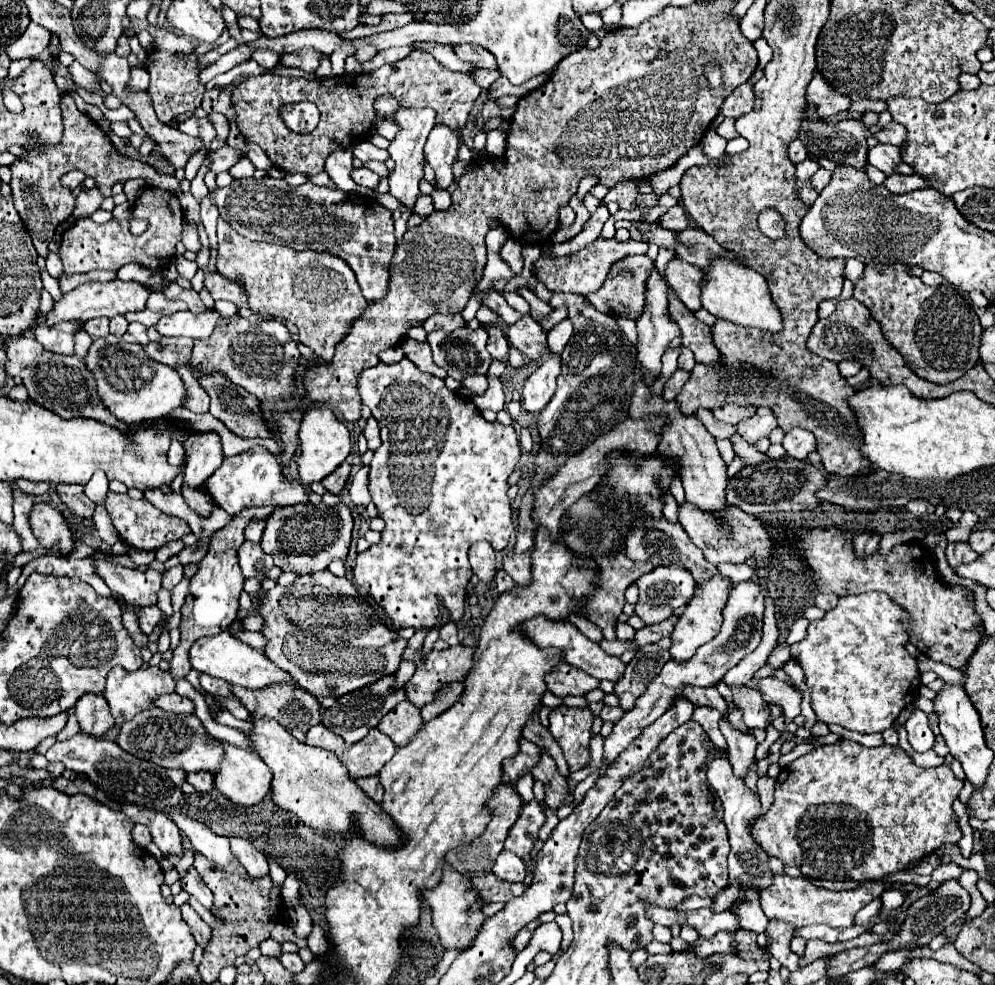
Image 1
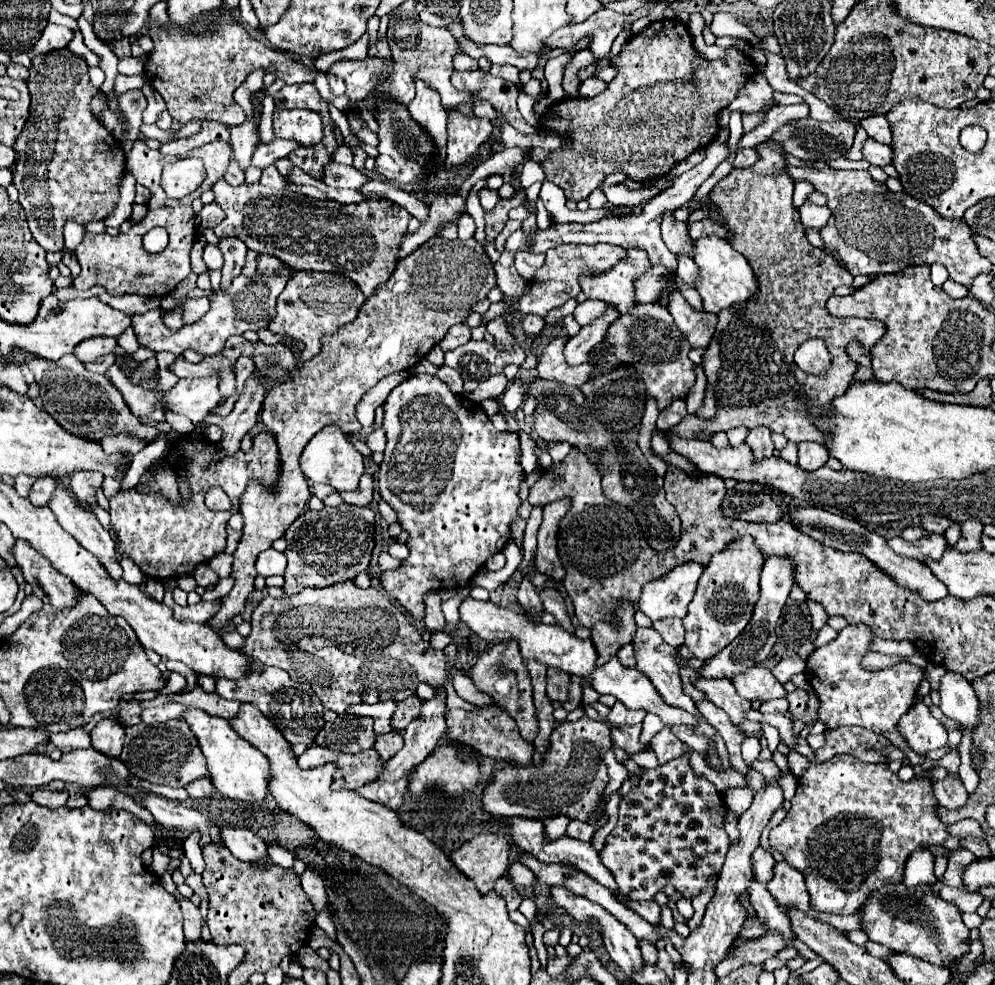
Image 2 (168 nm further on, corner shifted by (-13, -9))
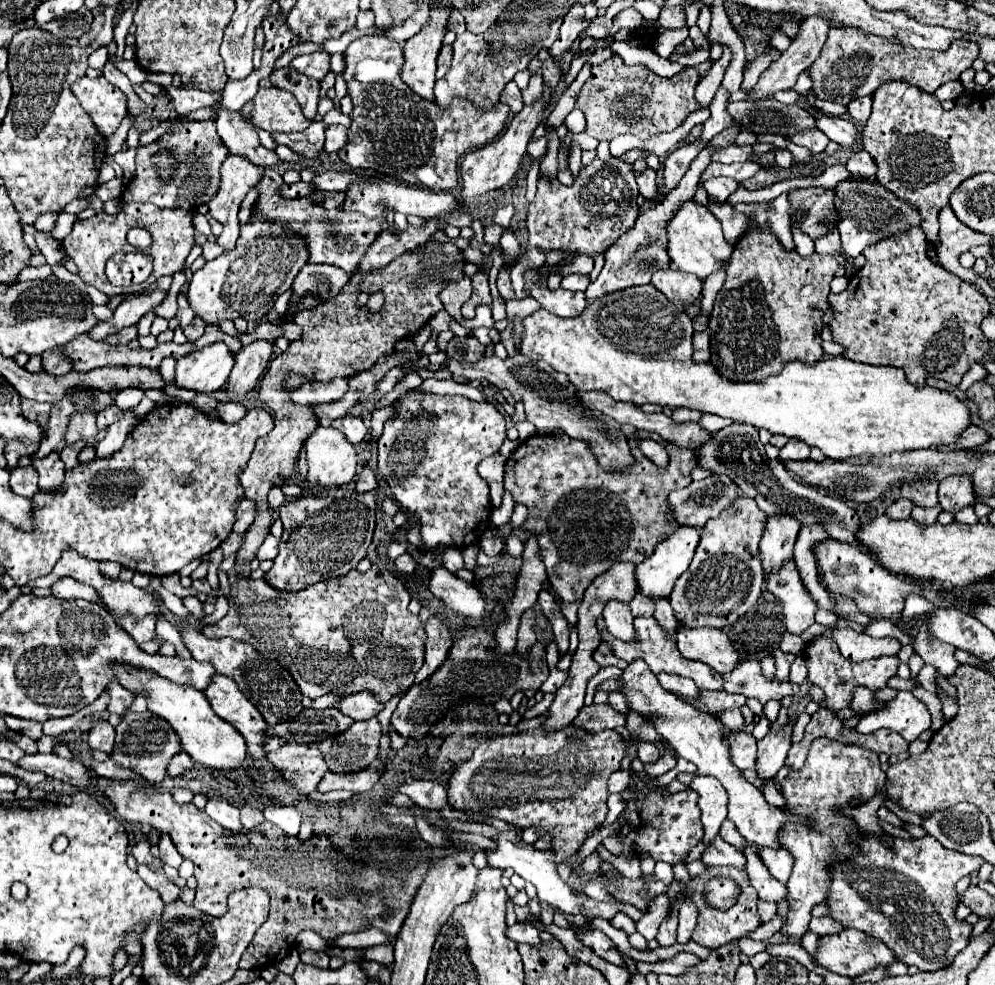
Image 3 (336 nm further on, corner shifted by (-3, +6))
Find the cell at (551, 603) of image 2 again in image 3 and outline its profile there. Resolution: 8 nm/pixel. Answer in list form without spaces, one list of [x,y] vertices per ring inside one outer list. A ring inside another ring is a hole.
[[[553,611],[553,613],[551,613],[549,623],[551,623],[553,639],[555,639],[557,647],[559,647],[559,653],[565,655],[567,649],[569,649],[569,623],[567,623],[567,619],[563,617],[563,613],[559,613],[559,611]]]

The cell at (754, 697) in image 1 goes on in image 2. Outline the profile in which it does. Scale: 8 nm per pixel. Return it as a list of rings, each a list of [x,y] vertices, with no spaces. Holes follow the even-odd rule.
[[[699,676],[693,686],[705,694],[705,698],[709,702],[713,702],[715,706],[719,706],[721,710],[725,710],[731,718],[733,724],[739,726],[739,722],[745,718],[743,714],[751,708],[749,700],[743,700],[737,692],[735,686],[729,680],[717,680],[717,678],[705,678]]]

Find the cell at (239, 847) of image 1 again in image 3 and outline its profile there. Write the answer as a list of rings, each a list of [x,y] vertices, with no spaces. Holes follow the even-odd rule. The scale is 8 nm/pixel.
[[[209,799],[205,813],[215,819],[221,827],[239,833],[241,831],[241,819],[239,819],[239,809],[227,801],[217,801],[217,799]]]

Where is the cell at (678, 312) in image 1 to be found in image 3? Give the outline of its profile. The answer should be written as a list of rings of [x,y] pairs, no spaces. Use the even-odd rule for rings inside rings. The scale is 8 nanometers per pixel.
[[[669,269],[669,271],[657,271],[651,279],[651,283],[665,295],[669,301],[673,301],[681,311],[685,311],[685,305],[689,301],[695,301],[701,295],[703,283],[687,273]]]

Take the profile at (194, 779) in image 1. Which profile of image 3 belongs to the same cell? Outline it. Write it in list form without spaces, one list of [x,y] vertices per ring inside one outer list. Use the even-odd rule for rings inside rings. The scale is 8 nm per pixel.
[[[181,751],[179,755],[175,755],[171,759],[167,773],[169,773],[169,777],[179,777],[179,775],[185,775],[187,771],[191,771],[191,769],[193,769],[193,759],[185,751]]]

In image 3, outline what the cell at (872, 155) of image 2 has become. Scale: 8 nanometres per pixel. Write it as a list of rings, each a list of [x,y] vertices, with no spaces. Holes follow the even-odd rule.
[[[815,115],[817,119],[817,127],[835,143],[839,143],[841,147],[855,147],[861,139],[859,135],[859,127],[851,121],[851,119],[841,119],[841,117],[833,117],[833,115]]]

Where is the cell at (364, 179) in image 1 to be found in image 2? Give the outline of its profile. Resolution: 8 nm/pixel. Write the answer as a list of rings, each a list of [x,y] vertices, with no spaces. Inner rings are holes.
[[[329,162],[323,168],[323,182],[327,186],[333,188],[361,188],[369,178],[365,178],[359,170],[355,170],[353,166],[343,166],[343,164],[335,164]]]

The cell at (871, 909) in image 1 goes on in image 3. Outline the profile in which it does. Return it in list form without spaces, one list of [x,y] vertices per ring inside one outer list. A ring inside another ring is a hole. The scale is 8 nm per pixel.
[[[715,837],[711,847],[703,853],[703,863],[713,865],[713,867],[723,867],[723,865],[733,865],[741,871],[745,871],[745,855],[737,851],[733,845],[723,841],[723,837]]]

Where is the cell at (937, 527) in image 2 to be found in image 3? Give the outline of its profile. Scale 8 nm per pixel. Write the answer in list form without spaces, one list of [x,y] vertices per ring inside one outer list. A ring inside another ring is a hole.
[[[909,481],[901,485],[901,493],[917,507],[937,507],[937,483],[935,481]]]

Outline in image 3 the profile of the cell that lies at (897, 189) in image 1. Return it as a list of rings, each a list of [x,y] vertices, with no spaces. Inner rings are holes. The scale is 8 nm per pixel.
[[[863,149],[857,151],[845,165],[847,165],[849,173],[855,173],[855,175],[865,175],[865,177],[875,177],[877,175],[877,163]]]

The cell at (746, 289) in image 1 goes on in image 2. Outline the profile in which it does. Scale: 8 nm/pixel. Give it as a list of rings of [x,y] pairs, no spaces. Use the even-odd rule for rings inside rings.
[[[703,236],[695,240],[693,260],[699,266],[695,290],[703,300],[705,312],[719,314],[723,308],[729,308],[731,304],[743,304],[745,300],[751,298],[751,294],[757,292],[757,280],[755,280],[755,274],[751,272],[751,266],[747,266],[745,256],[733,250],[733,246],[727,240],[719,236]]]

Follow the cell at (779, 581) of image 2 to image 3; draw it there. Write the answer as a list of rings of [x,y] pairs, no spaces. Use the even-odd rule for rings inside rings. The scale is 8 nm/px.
[[[769,517],[761,543],[759,543],[759,553],[761,553],[761,563],[765,569],[765,577],[769,573],[775,573],[785,565],[785,561],[793,559],[793,545],[797,541],[797,533],[801,529],[801,523],[795,517]]]

